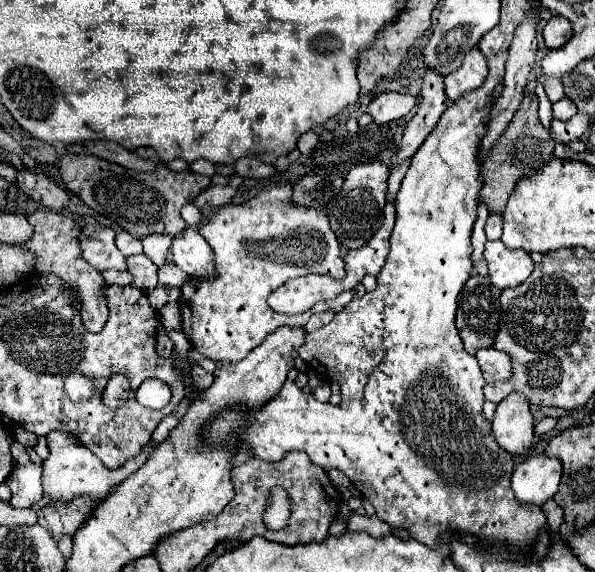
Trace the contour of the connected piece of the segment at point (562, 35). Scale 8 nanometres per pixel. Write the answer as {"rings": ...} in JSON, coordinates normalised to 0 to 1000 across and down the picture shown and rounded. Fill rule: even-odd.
{"rings":[[[928,30],[918,40],[911,61],[914,61],[918,82],[938,86],[938,82],[945,82],[945,79],[951,79],[958,72],[958,65],[961,65],[961,40],[955,40],[955,33],[948,33],[948,30]]]}

